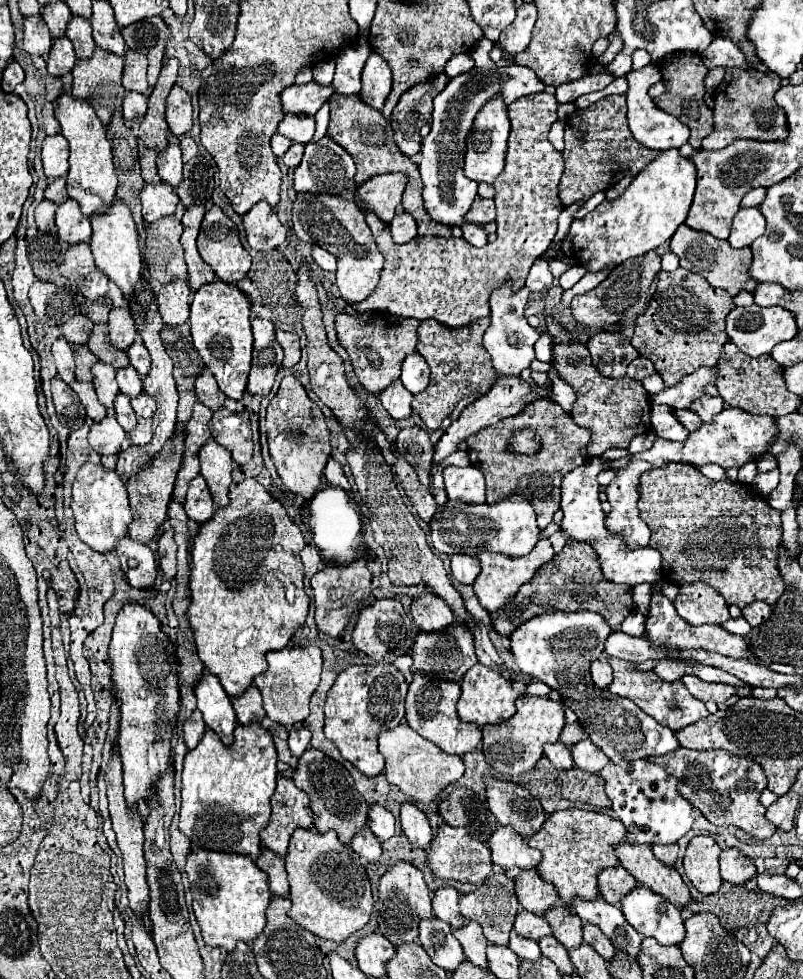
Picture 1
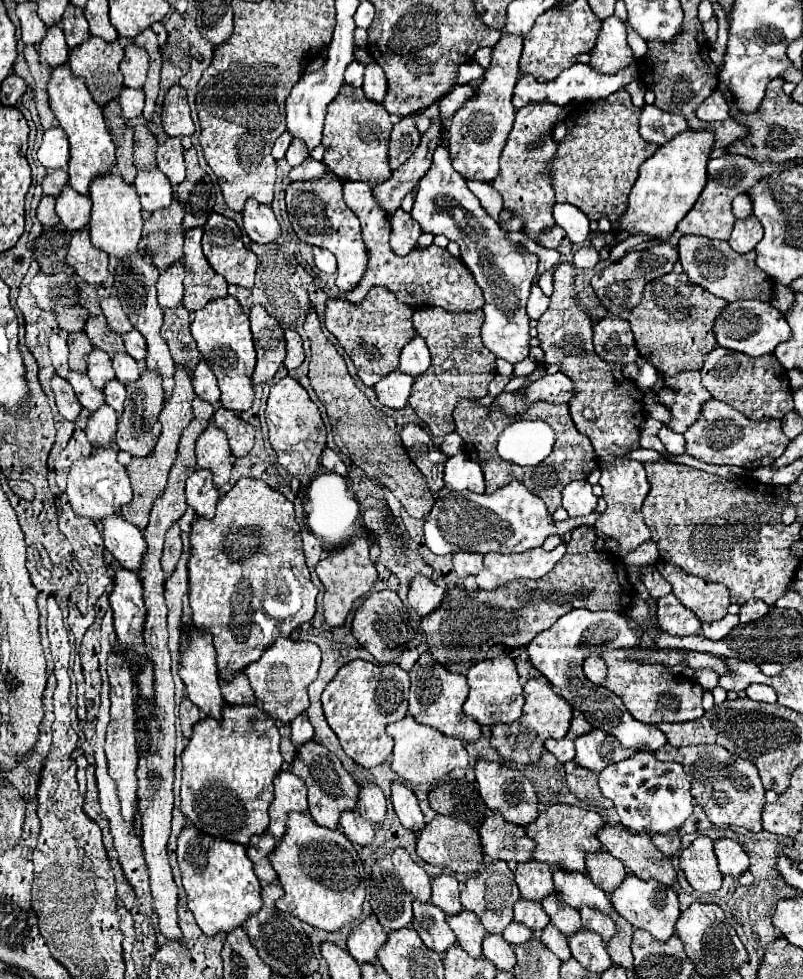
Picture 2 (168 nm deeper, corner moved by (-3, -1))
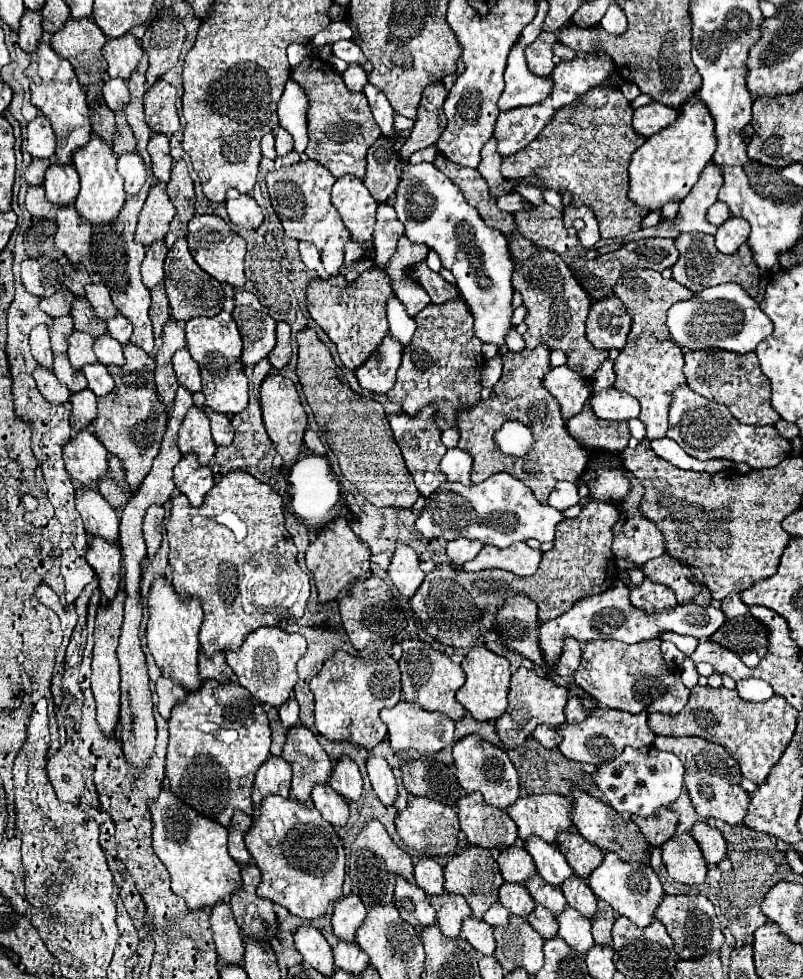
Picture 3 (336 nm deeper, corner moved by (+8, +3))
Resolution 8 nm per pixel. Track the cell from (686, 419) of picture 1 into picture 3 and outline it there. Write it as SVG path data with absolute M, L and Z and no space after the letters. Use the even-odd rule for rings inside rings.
M607 388L607 390L593 392L591 410L593 410L593 414L597 414L599 418L605 418L605 420L627 422L631 418L637 418L639 402L633 396L617 390L617 388Z

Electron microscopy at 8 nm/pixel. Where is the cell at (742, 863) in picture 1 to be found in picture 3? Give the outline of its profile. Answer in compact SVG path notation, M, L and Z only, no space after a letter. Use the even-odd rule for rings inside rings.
M697 822L691 828L691 836L697 840L707 864L717 864L719 860L727 858L725 838L717 828L707 826L705 822Z

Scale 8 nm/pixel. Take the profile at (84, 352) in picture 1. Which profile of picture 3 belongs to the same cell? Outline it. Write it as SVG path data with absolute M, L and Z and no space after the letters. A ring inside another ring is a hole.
M69 314L53 318L53 324L49 328L53 354L63 354L67 350L67 336L71 330L73 330L73 318Z

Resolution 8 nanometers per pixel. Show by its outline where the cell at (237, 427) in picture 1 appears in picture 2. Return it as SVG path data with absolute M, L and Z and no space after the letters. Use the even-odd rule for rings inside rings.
M218 408L214 412L214 424L228 436L234 458L244 458L252 450L256 428L250 422L244 422L236 412Z

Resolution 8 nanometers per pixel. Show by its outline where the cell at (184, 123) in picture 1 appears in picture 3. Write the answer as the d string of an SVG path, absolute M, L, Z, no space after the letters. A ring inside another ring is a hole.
M157 80L143 96L145 102L145 122L153 132L175 134L179 126L179 116L175 108L175 88L165 80Z

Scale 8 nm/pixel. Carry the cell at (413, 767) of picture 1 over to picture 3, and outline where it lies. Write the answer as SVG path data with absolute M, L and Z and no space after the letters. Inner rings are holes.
M401 700L393 708L383 708L381 720L389 726L389 742L391 742L391 748L395 752L415 750L419 754L431 754L431 752L437 752L437 750L453 744L455 722L441 712L429 712L429 710L423 710L417 704Z

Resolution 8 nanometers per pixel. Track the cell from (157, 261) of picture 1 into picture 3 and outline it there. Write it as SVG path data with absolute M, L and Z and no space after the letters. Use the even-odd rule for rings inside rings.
M155 184L149 190L149 196L145 200L143 210L139 212L137 222L137 240L143 246L151 246L155 240L163 240L169 232L169 222L175 216L175 206L169 202L169 196L165 190Z

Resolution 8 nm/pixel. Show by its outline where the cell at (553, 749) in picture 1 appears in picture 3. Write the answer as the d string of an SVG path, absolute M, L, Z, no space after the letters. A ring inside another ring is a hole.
M539 724L535 730L533 730L533 736L545 746L545 748L557 748L559 742L561 742L561 736L559 732L553 728L553 726L547 726L547 724Z

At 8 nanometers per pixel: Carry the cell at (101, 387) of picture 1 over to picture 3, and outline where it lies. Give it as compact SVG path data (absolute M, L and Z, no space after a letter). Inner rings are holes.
M73 330L67 338L67 344L69 344L67 354L69 354L69 360L75 370L81 370L81 366L93 364L97 360L95 352L93 352L93 338L89 334Z

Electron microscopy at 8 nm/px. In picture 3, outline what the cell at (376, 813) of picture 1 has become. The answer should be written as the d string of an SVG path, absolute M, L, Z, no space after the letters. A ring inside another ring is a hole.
M341 756L333 766L333 774L329 776L329 786L345 800L359 800L363 790L363 780L357 764L349 756Z

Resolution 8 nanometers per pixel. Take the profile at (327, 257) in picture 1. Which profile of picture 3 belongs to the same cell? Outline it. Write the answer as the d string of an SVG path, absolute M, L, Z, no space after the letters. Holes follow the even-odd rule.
M299 242L299 252L301 252L301 260L307 268L317 268L321 264L321 258L317 254L317 248L311 242Z

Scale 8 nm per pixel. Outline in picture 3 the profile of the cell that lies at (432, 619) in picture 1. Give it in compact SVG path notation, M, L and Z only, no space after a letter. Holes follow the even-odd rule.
M401 542L395 546L387 574L389 580L401 592L401 596L405 598L411 598L425 578L425 572L419 568L419 558L415 550L409 544L401 544Z

